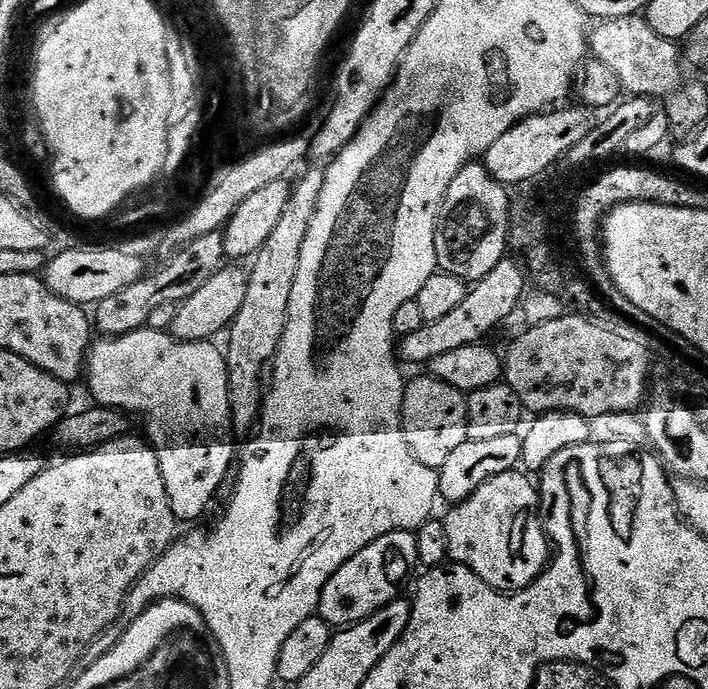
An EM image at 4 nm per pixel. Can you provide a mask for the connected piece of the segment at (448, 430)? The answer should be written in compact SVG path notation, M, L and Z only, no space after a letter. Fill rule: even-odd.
M425 374L417 380L409 379L404 390L404 401L400 411L400 425L404 428L404 437L418 462L422 466L439 469L462 446L462 442L469 440L466 410L468 402L465 393L454 386L442 382L437 376Z

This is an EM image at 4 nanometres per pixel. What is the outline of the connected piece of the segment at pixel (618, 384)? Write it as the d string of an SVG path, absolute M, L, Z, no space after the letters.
M565 314L553 321L525 327L524 330L509 346L508 353L505 351L502 356L503 383L518 394L521 409L528 411L529 408L532 414L573 412L591 418L615 412L636 412L645 403L650 373L653 371L648 344L622 338L622 334L594 326L594 322L575 314Z

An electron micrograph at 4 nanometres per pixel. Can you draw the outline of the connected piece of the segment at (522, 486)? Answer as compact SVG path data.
M520 470L498 474L451 511L443 517L449 557L471 568L492 588L509 594L521 592L547 569L550 541L540 518L540 494L531 475Z

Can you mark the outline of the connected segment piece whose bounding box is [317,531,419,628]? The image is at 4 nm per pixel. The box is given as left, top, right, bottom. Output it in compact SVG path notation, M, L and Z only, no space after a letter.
M391 531L384 534L334 572L323 587L317 613L334 628L364 621L401 597L401 590L418 563L415 533Z

